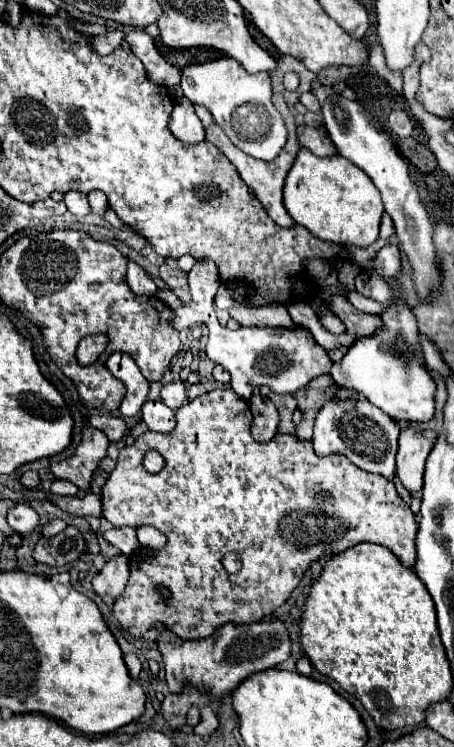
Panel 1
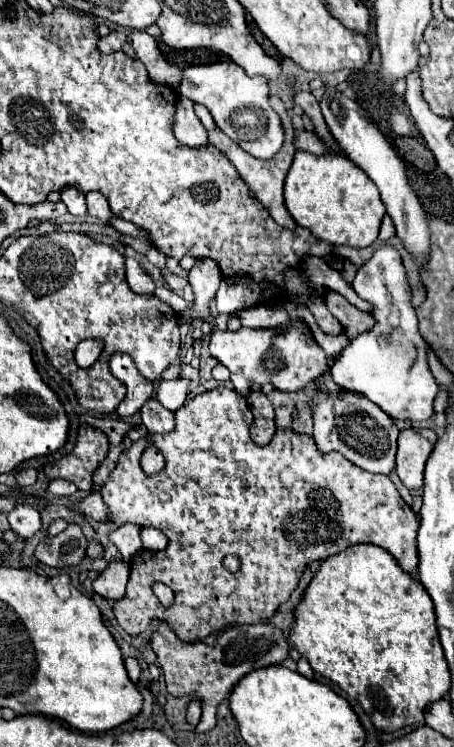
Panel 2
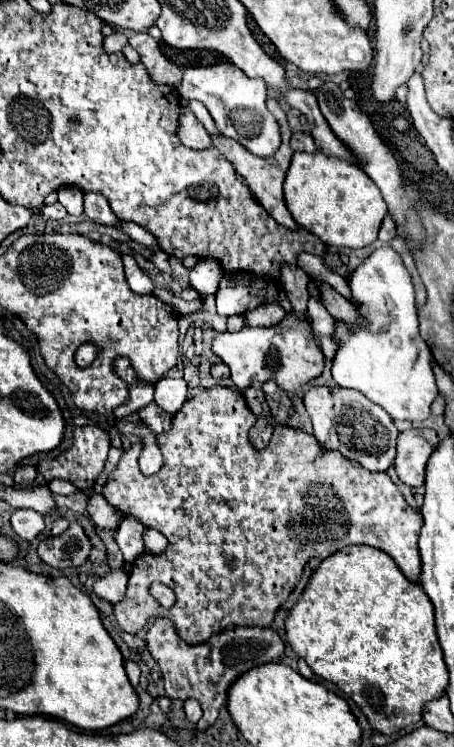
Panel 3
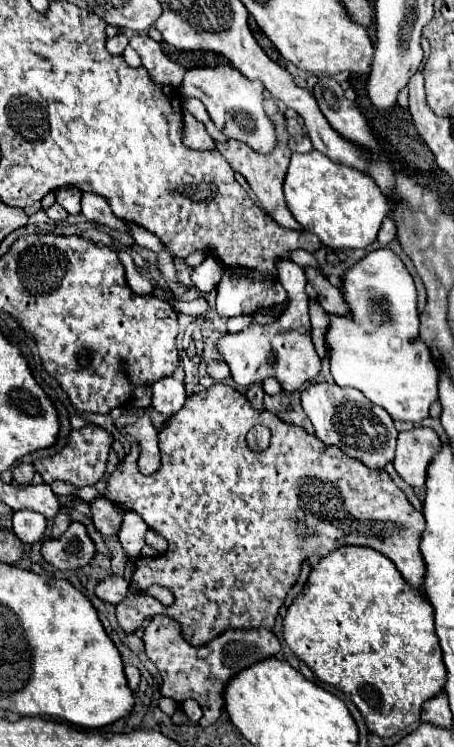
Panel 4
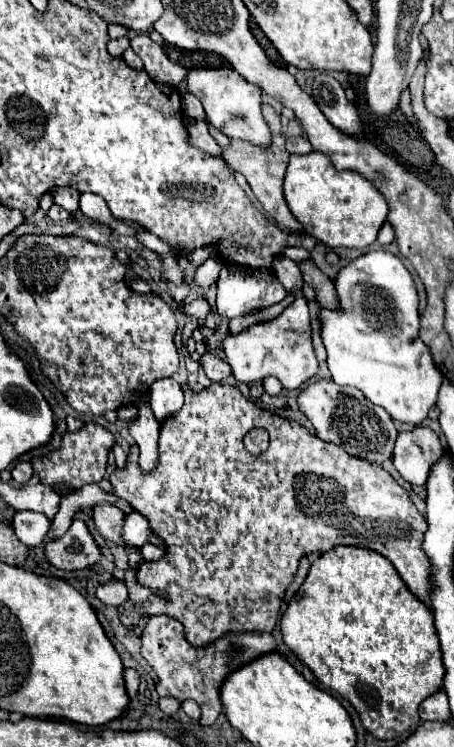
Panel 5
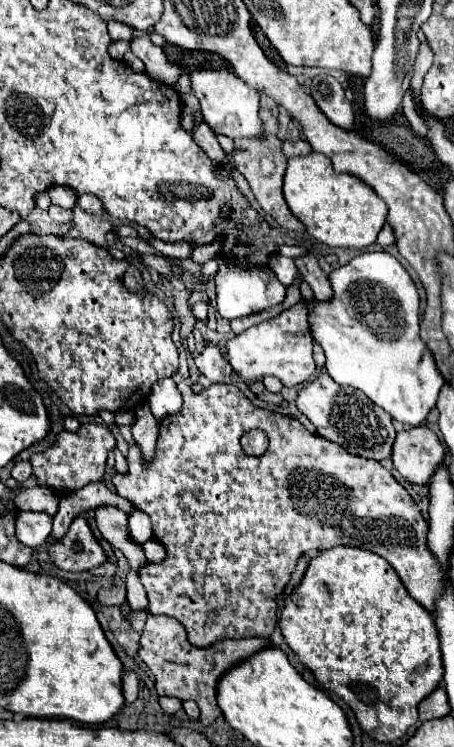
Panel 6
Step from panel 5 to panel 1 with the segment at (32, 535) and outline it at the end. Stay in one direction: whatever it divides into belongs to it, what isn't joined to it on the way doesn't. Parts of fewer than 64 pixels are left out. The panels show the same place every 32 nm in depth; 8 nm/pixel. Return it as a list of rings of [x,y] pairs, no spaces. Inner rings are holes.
[[[22,502],[22,504],[16,504],[14,508],[10,508],[8,524],[16,534],[28,536],[40,526],[40,518],[38,518],[38,512],[30,504]]]

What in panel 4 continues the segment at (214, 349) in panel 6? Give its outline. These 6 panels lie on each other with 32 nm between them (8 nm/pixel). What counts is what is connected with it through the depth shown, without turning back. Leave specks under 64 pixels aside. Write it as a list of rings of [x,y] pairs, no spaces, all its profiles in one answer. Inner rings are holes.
[[[210,360],[208,366],[206,366],[206,372],[208,372],[210,378],[214,378],[214,380],[218,380],[218,382],[222,382],[222,380],[226,380],[226,378],[230,376],[228,364],[222,364],[222,362],[218,362],[218,360]]]

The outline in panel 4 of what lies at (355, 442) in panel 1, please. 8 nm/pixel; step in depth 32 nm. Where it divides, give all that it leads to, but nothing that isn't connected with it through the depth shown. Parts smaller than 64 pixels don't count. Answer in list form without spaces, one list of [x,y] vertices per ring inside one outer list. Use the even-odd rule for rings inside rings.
[[[316,382],[302,390],[300,400],[304,412],[314,424],[316,438],[320,438],[324,444],[342,448],[350,458],[356,458],[370,468],[384,468],[384,464],[394,460],[398,430],[394,428],[392,418],[386,414],[384,408],[372,404],[358,390],[342,388],[328,382]]]

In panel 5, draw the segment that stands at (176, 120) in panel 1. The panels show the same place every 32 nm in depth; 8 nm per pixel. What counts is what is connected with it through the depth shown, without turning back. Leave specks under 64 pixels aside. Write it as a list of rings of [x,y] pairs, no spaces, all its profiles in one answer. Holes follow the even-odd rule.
[[[192,120],[190,128],[188,128],[188,134],[190,134],[190,142],[204,150],[206,154],[210,156],[222,156],[222,150],[218,146],[218,142],[212,138],[212,134],[208,132],[208,124],[206,122],[200,122],[200,120]]]

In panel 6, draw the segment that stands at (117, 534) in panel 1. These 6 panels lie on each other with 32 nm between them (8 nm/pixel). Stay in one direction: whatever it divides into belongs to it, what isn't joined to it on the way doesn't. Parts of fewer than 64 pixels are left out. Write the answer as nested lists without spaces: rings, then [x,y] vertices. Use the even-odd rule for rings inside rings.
[[[134,510],[134,514],[130,514],[128,530],[130,530],[130,538],[134,538],[138,544],[144,544],[146,540],[152,538],[150,518],[140,510]]]

